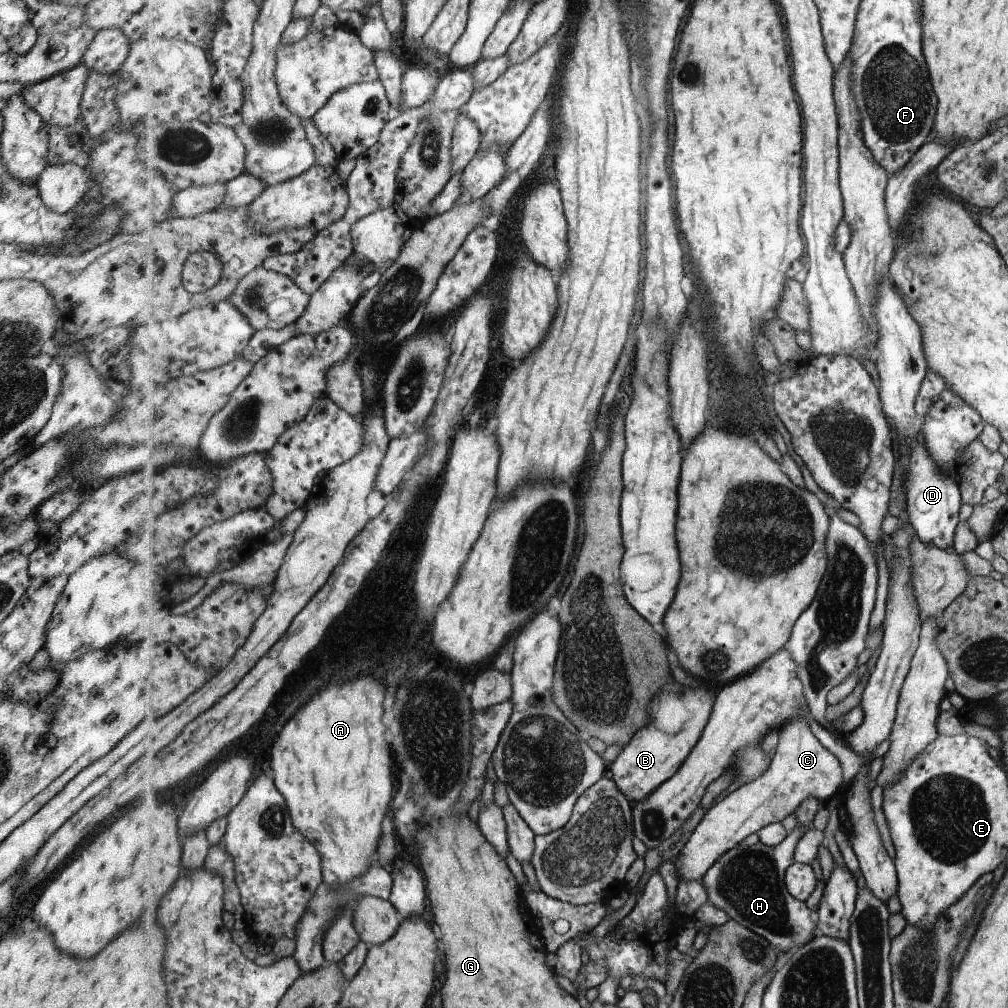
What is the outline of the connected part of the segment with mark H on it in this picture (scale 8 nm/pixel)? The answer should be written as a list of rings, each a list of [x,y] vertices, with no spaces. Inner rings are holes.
[[[796,826],[781,844],[774,847],[766,845],[761,840],[754,845],[737,845],[720,856],[701,882],[705,887],[708,902],[723,909],[729,918],[737,920],[743,927],[764,936],[779,950],[779,954],[793,953],[818,933],[816,914],[809,909],[805,901],[800,901],[791,894],[786,883],[786,872],[795,863],[795,846],[804,833],[802,827]]]

